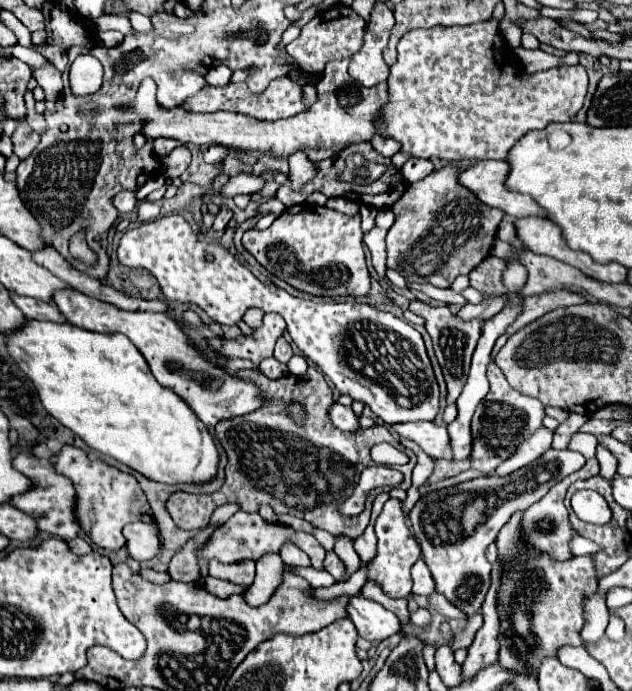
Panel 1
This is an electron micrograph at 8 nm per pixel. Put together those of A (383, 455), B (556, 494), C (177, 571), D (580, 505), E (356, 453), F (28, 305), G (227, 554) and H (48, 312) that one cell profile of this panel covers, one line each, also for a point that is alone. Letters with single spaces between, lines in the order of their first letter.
A
B
C
D
E
F H
G

